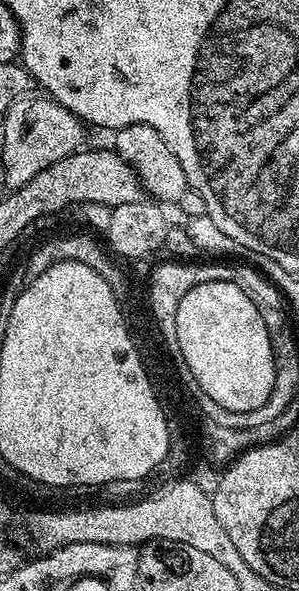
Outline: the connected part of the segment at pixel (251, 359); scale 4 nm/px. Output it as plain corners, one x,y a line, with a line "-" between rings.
210,282
191,288
188,296
184,296
184,300
180,300
180,308
176,312
176,336
179,340
181,361
186,361
187,367
185,366
185,369
196,383
197,388
207,393
212,400
216,400
216,403
222,404
224,408
235,410
238,413
260,408
266,403
274,388
274,350
270,346
270,337
264,328
264,320
260,316
260,312
254,307
254,302
248,300
248,296
244,296
241,285
233,282

